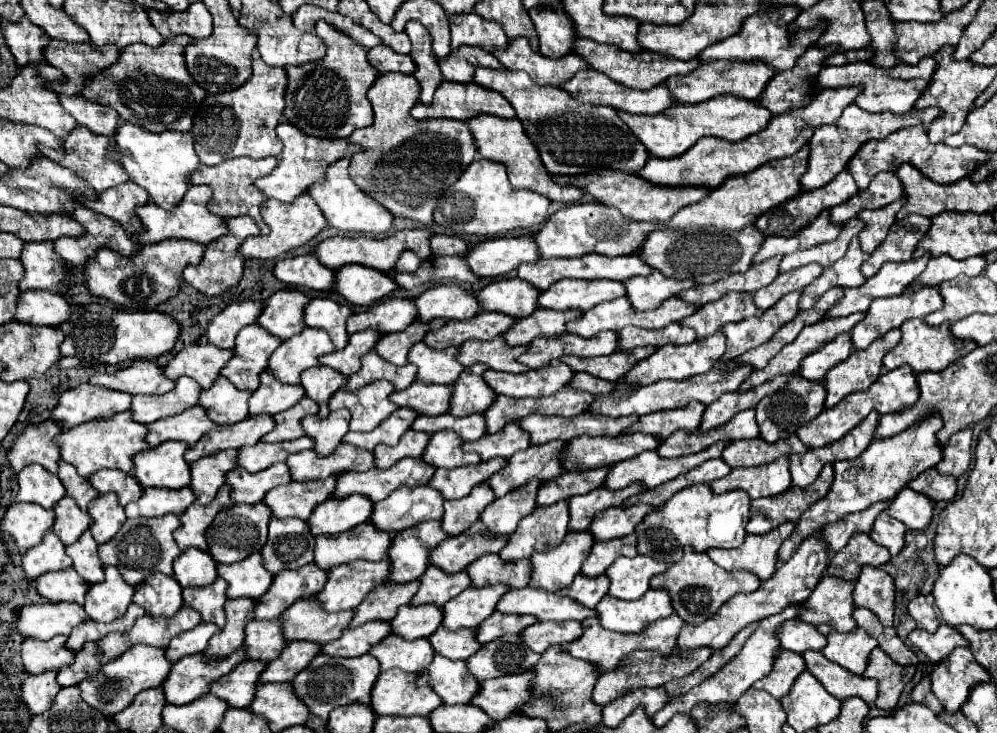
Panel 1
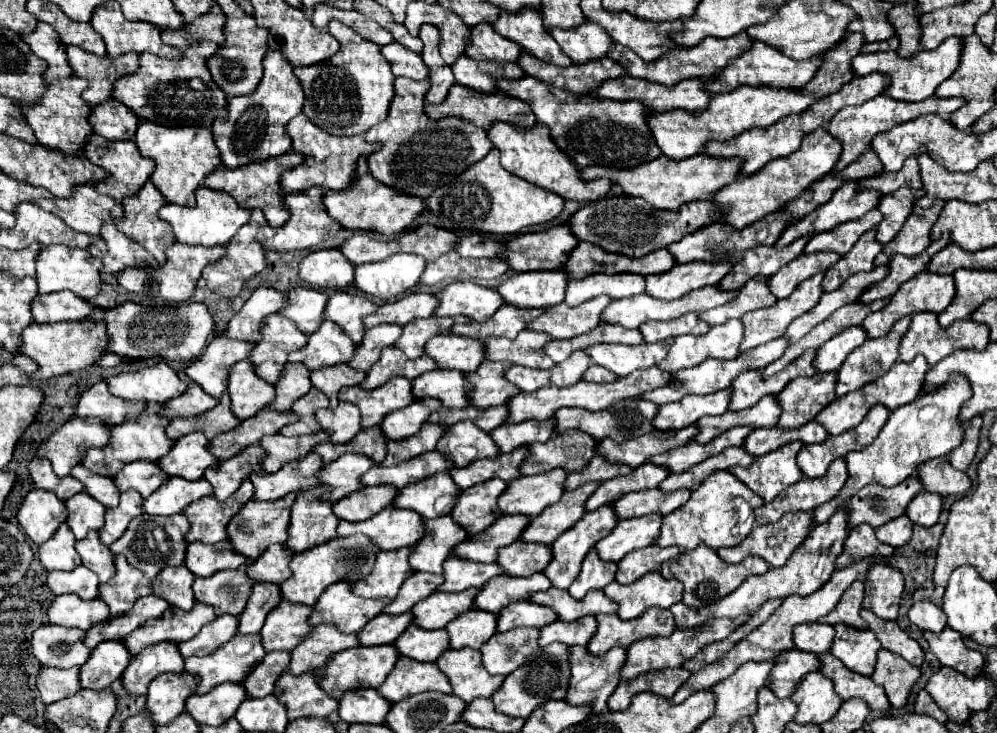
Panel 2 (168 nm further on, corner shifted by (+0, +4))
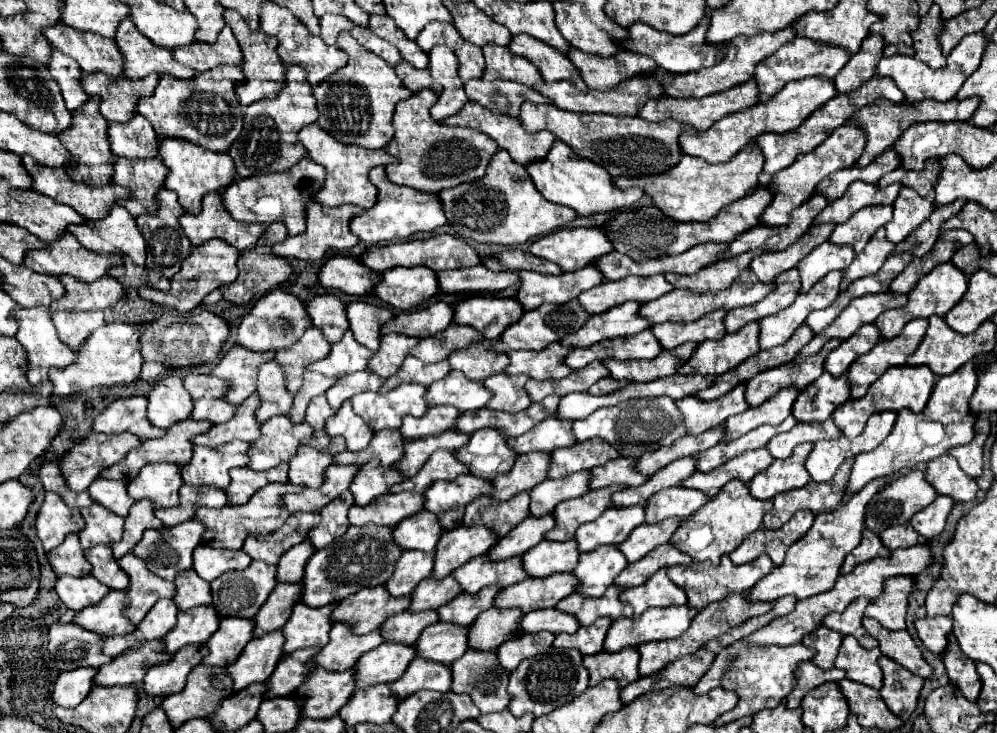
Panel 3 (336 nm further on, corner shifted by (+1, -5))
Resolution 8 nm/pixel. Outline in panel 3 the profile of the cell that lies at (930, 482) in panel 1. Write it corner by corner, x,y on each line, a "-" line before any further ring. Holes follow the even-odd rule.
941,456
939,460
931,460
931,464
927,464
927,470
925,470
925,480
935,488
937,494
943,494
943,496
951,496
955,502
969,502
975,498
977,494
977,482
975,478
969,478
957,464
957,460
953,456

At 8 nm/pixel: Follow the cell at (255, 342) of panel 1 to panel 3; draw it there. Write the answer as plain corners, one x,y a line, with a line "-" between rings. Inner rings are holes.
309,326
291,348
281,348
275,352
273,360
283,368
285,386
291,394
299,390
305,366
315,360
321,360
321,356
327,356
327,352
329,352
329,342
323,340
319,328
315,330
313,326

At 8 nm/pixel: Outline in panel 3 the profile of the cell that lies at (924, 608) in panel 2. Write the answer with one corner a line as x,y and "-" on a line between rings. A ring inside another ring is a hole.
925,616
915,620
917,636
925,644
925,648
935,654
941,654
945,650
947,634
951,632
951,626
953,626
953,620
949,616
935,616
935,618

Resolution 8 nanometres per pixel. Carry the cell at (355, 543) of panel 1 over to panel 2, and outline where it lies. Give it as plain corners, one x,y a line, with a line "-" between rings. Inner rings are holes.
398,507
382,509
378,515
350,523
340,521
338,537
348,537
352,533
364,533
384,551
414,547
424,537
424,519
414,511
400,511

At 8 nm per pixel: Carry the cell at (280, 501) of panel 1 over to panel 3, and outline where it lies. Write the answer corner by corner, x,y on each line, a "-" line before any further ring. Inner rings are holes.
371,460
359,468
359,472
355,474
349,486
349,492
353,494
357,506
365,506
367,502
387,494
389,486
401,480
405,478
399,476
395,468
379,468
379,460

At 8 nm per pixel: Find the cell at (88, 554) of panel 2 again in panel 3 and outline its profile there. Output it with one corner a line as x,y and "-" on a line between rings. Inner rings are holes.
97,544
95,548
85,550
85,558
93,566
91,574
105,584
109,590
125,590
129,584
127,574
119,568
117,560
111,556
111,548
105,544

